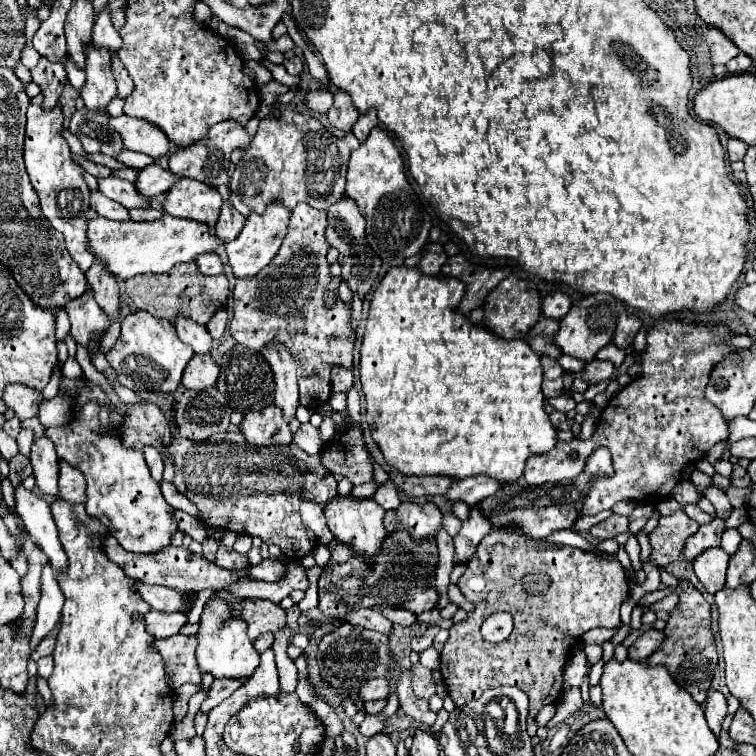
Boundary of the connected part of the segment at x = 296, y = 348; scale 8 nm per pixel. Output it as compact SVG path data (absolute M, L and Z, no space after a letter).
M298 203L292 211L288 233L284 237L282 247L274 255L272 263L256 275L256 279L238 279L234 287L234 319L230 321L232 337L254 349L260 351L272 341L280 341L288 347L298 363L298 387L300 387L300 405L308 409L316 409L328 403L332 395L330 373L334 367L352 369L352 351L354 351L354 329L352 329L352 305L346 305L340 297L332 305L326 305L324 297L328 295L328 285L332 281L330 265L326 261L326 253L330 249L328 241L324 239L326 229L326 211L308 207L306 203Z

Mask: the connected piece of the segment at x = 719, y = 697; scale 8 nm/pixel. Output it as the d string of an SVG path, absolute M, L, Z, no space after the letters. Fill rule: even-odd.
M710 689L708 691L708 701L706 701L704 713L706 713L706 721L708 721L708 727L712 729L712 733L714 735L720 735L722 721L728 715L728 711L726 711L726 697L720 691Z

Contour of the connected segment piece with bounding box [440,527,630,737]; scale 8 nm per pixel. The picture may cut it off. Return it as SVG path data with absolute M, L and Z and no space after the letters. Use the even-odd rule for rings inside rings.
M498 527L492 529L472 555L466 573L458 581L464 597L474 603L474 609L468 611L468 617L456 623L450 629L450 637L440 653L440 671L444 675L444 683L448 685L450 697L456 707L478 699L482 691L500 687L500 685L516 685L530 699L528 713L528 735L536 735L536 715L548 703L558 703L562 693L562 669L568 659L570 647L594 627L618 627L620 625L620 605L628 597L628 577L620 561L612 555L600 555L592 551L574 549L568 545L542 543L522 535L518 527ZM496 611L508 611L514 617L514 631L506 641L488 643L480 635L480 625L486 617Z

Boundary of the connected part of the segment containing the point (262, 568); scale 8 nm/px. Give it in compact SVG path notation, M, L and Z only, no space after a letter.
M264 559L260 565L250 565L250 575L254 579L260 579L260 581L270 581L270 583L276 583L280 581L282 577L286 577L286 565L280 563L280 561L270 561L270 559Z

